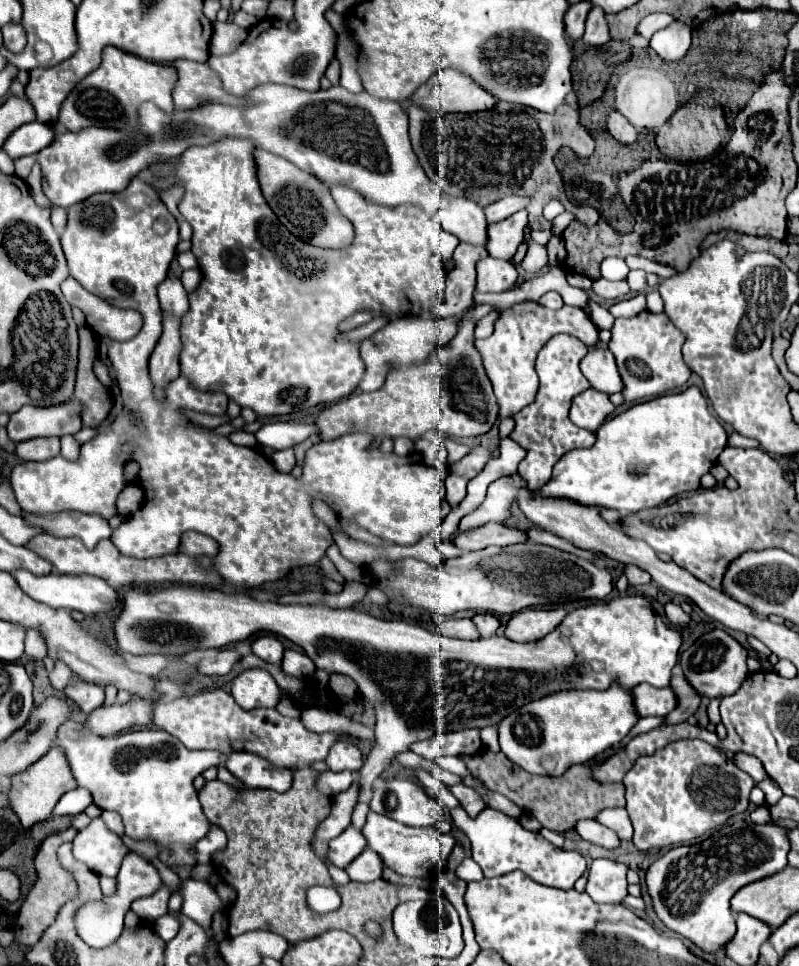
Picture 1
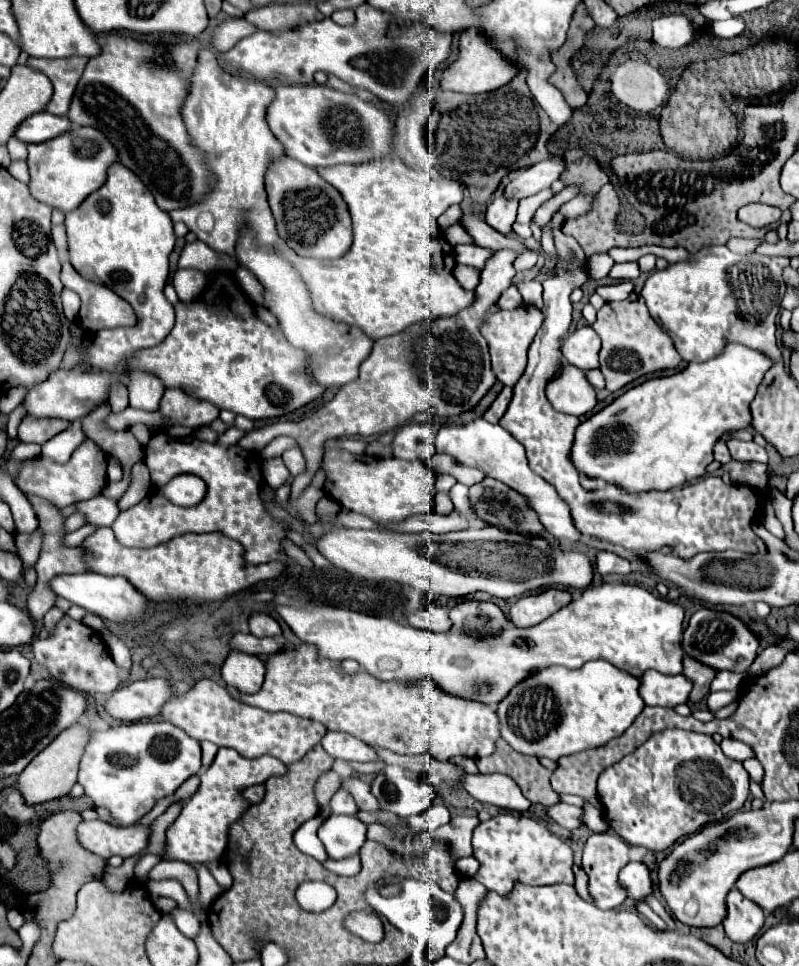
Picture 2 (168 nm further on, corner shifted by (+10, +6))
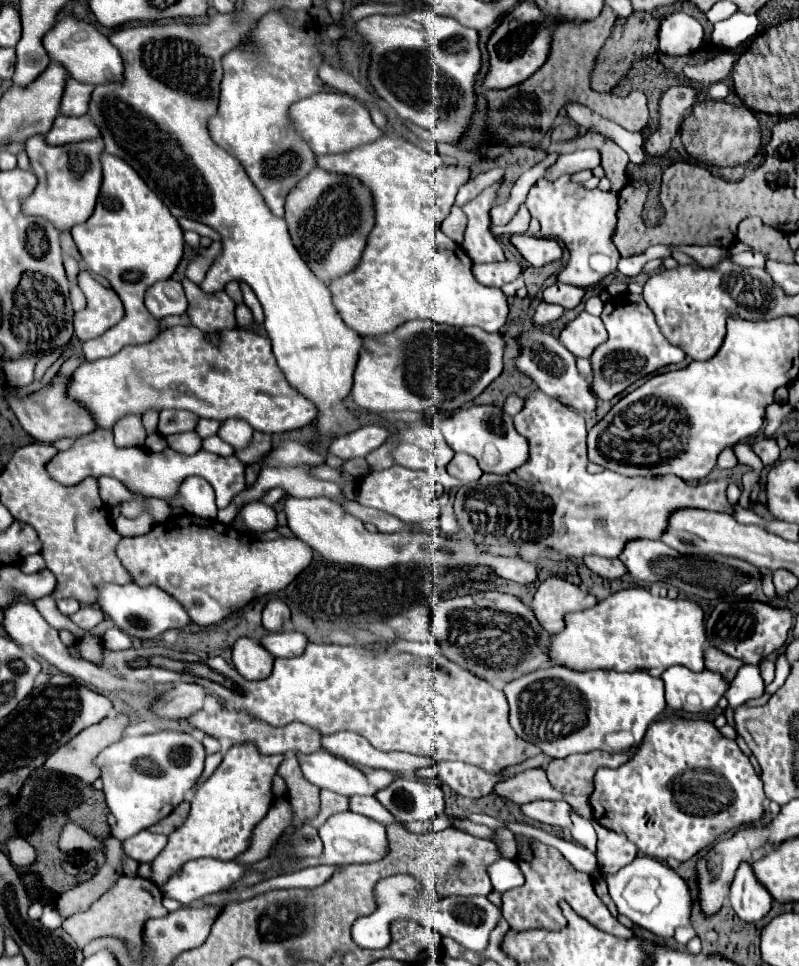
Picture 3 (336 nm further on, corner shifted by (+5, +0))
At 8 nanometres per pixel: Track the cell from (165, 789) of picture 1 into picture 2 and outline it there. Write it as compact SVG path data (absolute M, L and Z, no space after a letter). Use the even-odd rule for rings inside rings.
M169 722L121 724L103 732L93 732L85 746L77 782L85 788L95 806L111 812L121 826L131 826L151 808L171 794L201 768L201 746L197 740Z

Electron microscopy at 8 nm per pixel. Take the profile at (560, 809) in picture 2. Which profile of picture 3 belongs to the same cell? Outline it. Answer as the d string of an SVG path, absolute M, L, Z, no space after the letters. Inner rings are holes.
M534 800L520 804L520 810L524 816L538 820L542 824L558 826L558 828L570 828L570 804L568 802L550 802L550 800Z

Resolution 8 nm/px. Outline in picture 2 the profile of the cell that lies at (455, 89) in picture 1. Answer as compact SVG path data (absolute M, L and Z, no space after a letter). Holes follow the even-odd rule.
M469 30L469 32L463 32L461 36L459 36L457 60L443 70L443 78L439 82L441 90L461 92L461 94L483 94L483 92L491 92L505 86L515 76L517 70L513 68L513 64L501 58L499 52L491 50L491 46L487 46L485 38L479 32Z

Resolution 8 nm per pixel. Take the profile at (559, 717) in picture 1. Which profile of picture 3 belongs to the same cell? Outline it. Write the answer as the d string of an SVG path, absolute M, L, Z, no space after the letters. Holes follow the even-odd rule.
M550 666L506 684L504 694L510 704L510 724L526 742L552 758L604 750L604 736L620 730L630 732L640 744L648 724L666 710L664 682L648 672L576 672Z

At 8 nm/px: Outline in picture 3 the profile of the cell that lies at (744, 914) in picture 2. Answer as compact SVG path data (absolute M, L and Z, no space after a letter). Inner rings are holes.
M742 862L734 874L730 888L730 904L738 918L746 922L756 922L764 918L770 910L772 896L764 888L764 884L760 884L756 874L752 872L752 864L748 862Z

